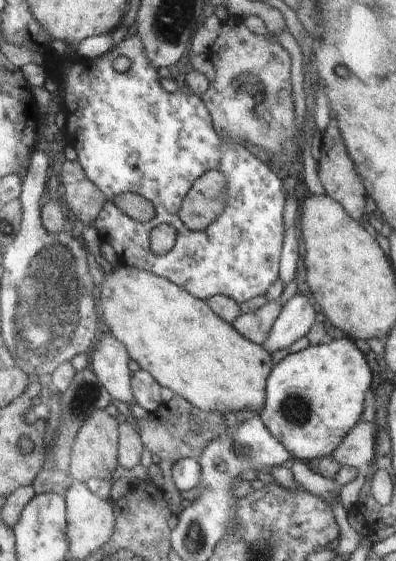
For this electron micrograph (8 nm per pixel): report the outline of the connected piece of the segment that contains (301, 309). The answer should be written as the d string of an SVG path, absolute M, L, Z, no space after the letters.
M297 293L281 308L262 346L269 354L287 349L309 333L316 316L308 297Z

